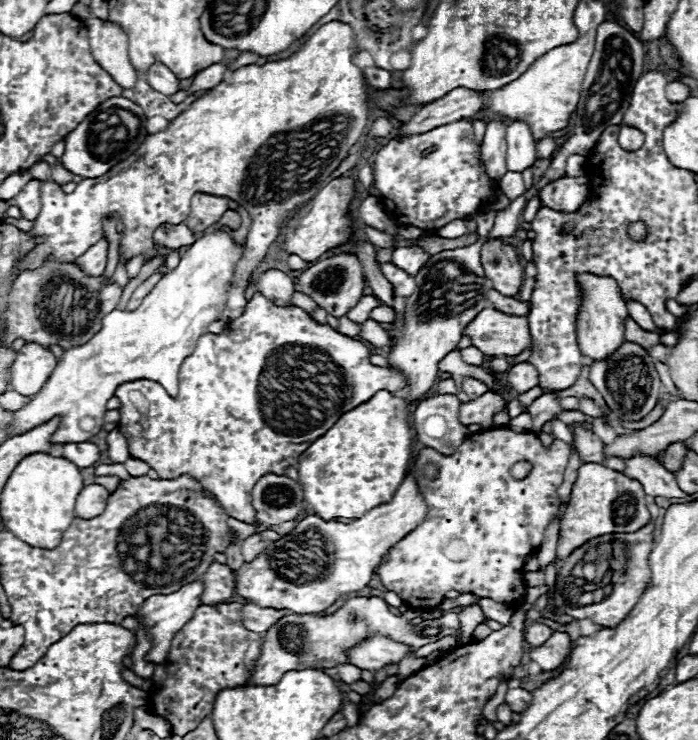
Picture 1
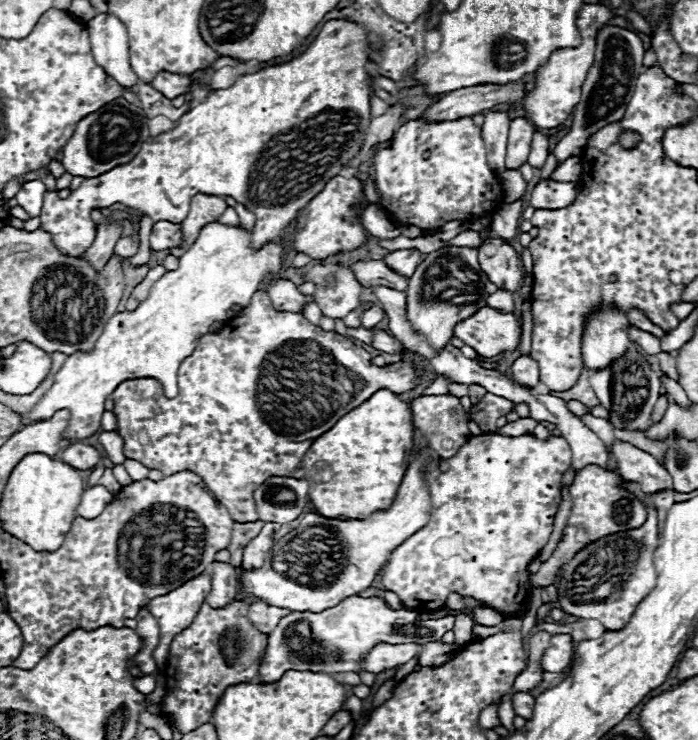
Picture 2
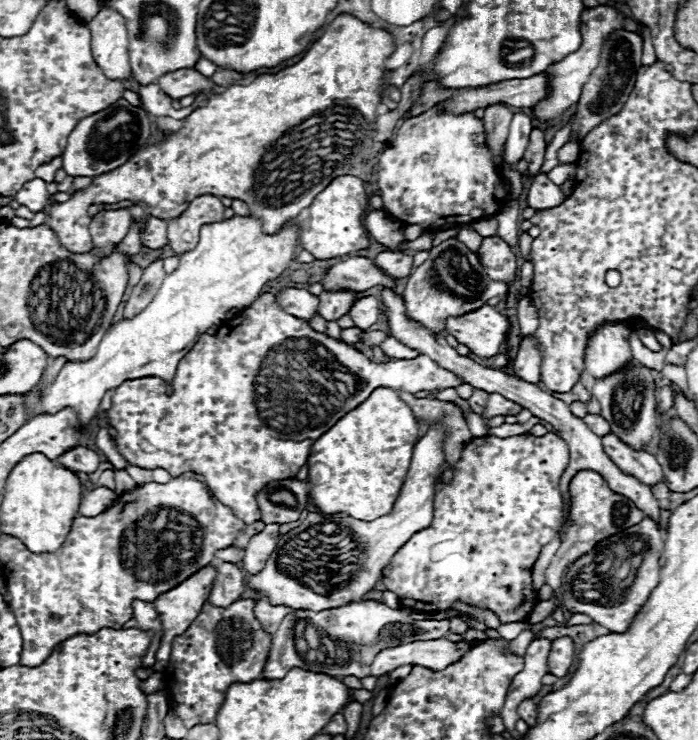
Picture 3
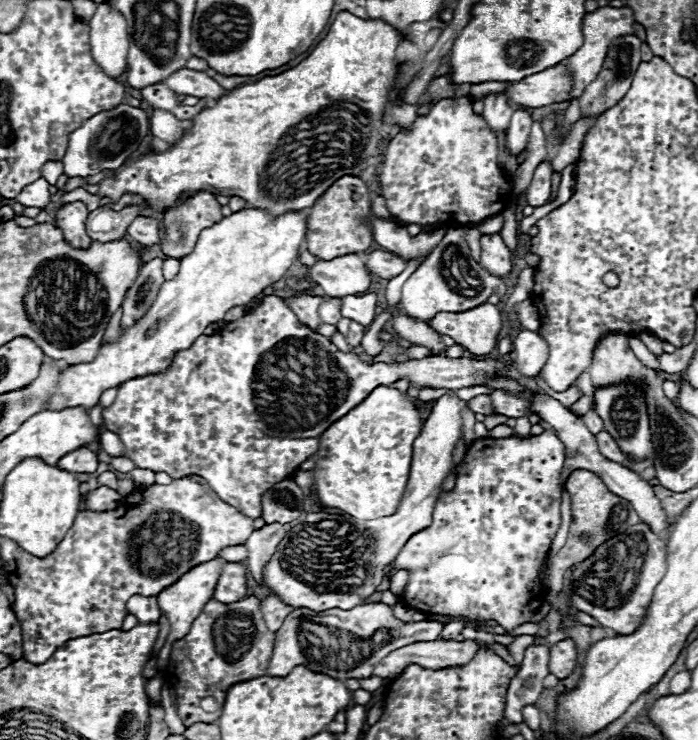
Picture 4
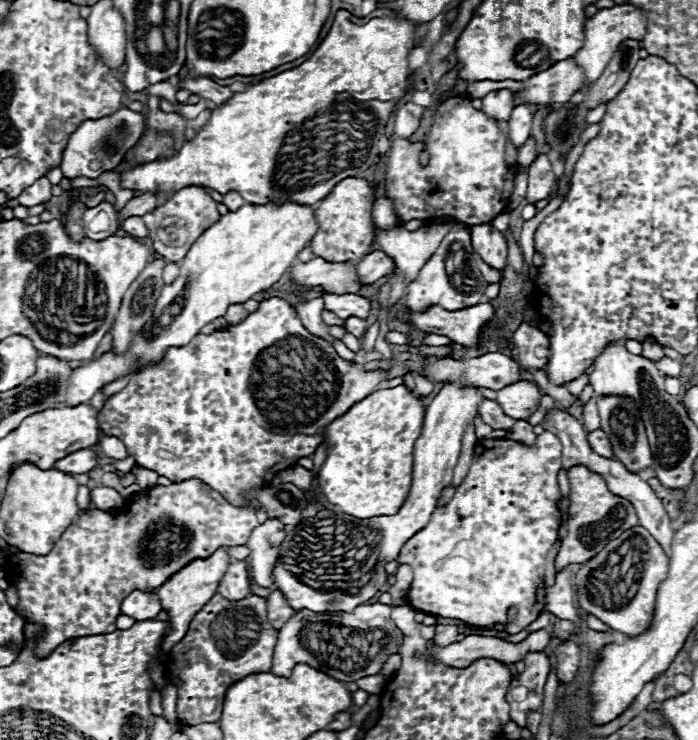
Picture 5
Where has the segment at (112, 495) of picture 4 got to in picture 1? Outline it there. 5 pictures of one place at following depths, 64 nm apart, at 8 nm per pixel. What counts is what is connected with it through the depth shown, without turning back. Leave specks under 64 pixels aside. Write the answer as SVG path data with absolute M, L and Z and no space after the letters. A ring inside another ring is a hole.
M100 484L84 486L82 492L78 494L78 500L76 500L76 506L74 506L76 516L84 518L84 520L90 520L90 518L102 514L108 496L110 496L110 492Z

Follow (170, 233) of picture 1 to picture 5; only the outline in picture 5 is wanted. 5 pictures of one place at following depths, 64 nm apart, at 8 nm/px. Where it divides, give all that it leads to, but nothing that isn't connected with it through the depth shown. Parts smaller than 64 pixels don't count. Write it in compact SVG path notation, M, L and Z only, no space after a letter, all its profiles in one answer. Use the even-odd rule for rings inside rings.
M134 216L134 218L124 220L120 228L122 228L128 236L132 236L132 238L138 238L138 240L148 240L148 238L150 238L150 230L146 228L146 224L144 224L144 220L142 220L140 216Z

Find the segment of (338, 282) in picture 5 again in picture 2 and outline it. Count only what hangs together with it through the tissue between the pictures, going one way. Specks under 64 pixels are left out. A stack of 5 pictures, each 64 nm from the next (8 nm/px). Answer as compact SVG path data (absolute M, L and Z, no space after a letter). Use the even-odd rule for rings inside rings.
M360 260L352 264L352 270L362 286L374 286L376 282L384 286L392 286L394 290L406 292L408 290L408 278L402 274L396 274L392 268L388 268L382 260Z

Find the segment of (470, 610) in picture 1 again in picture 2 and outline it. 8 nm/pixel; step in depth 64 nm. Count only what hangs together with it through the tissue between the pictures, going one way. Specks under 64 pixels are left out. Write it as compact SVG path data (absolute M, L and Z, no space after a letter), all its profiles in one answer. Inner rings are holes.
M458 614L456 624L454 624L454 634L458 644L468 644L472 642L472 628L474 628L474 616L472 614Z

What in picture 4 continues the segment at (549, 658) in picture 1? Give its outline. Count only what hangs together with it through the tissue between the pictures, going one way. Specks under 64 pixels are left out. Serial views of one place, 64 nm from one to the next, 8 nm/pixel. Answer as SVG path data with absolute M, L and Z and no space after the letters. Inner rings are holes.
M564 638L550 648L550 672L556 678L566 678L576 666L576 644L572 638Z

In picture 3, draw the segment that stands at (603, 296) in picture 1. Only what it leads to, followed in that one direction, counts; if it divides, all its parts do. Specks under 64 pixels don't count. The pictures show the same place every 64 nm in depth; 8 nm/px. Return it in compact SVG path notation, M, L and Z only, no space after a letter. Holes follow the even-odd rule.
M606 322L602 324L594 334L592 338L588 338L588 346L586 346L586 358L584 358L584 366L586 366L586 372L590 372L594 378L604 378L612 372L616 372L618 368L622 368L624 364L630 362L632 358L632 352L630 352L630 338L632 330L626 322Z

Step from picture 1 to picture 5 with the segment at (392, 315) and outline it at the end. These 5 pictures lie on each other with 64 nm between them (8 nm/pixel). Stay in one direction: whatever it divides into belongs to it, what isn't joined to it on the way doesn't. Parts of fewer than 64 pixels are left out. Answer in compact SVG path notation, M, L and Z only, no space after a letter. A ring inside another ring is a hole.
M324 294L324 304L326 310L336 312L342 320L356 316L356 318L368 318L370 312L370 300L358 294L342 294L342 296L334 296L334 294Z

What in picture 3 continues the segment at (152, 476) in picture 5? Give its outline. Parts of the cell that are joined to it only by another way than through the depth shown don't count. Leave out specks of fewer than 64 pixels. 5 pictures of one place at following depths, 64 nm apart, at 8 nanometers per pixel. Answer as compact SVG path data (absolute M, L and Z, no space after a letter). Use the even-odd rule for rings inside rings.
M128 464L128 466L126 466L126 472L134 478L136 484L142 484L142 482L150 482L150 480L152 480L152 472L146 470L146 468L140 468L140 466L136 466L136 464Z

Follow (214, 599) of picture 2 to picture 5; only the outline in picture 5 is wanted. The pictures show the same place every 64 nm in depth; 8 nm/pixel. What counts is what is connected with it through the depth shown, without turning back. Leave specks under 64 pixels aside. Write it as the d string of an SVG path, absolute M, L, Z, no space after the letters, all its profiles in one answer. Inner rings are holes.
M244 560L232 562L220 580L216 590L226 600L242 600L250 596L250 578L248 578L248 564Z

